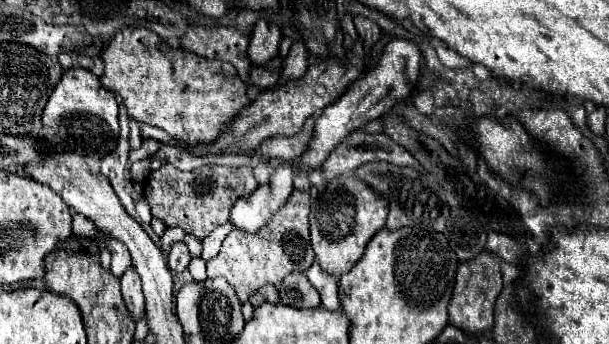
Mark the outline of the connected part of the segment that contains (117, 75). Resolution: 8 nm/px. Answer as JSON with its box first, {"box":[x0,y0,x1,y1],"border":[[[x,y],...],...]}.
{"box":[101,28,251,146],"border":[[[149,28],[119,30],[107,42],[101,60],[105,64],[103,86],[123,98],[131,118],[163,128],[191,146],[213,144],[223,126],[251,104],[247,86],[237,76],[235,66],[223,60],[201,58],[187,50],[173,50]]]}

